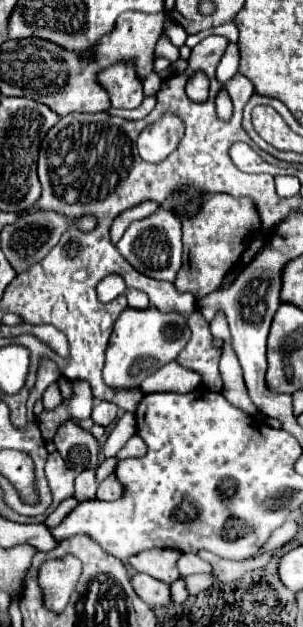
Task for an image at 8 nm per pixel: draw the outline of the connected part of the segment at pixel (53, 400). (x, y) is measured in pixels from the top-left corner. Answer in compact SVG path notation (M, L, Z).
M57 385L47 387L47 391L43 393L44 409L55 409L55 407L59 407L59 403L61 403L61 401L63 401L63 397L61 397L61 393L59 393L59 387L57 387Z

